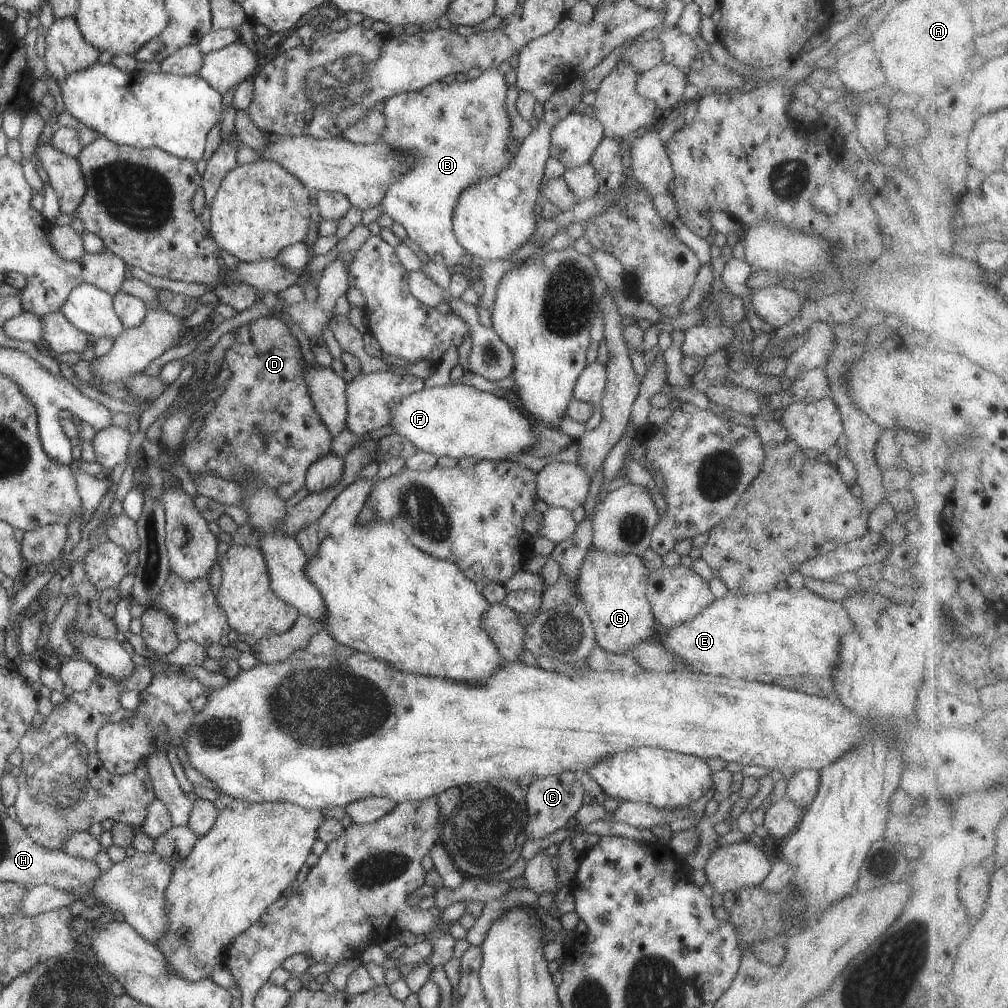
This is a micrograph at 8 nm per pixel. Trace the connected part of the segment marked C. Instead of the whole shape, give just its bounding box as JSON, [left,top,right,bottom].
[524,771,584,840]

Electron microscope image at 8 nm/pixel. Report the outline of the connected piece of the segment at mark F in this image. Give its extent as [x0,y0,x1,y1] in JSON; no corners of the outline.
[389,384,538,461]

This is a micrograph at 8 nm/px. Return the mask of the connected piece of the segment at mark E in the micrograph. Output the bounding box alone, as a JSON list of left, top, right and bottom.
[654,587,854,680]

